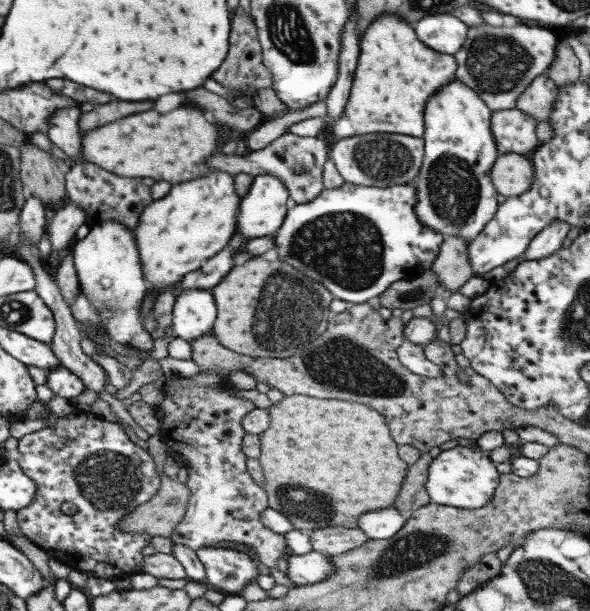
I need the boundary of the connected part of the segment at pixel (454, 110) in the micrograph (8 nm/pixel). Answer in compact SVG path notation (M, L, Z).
M456 79L440 88L436 96L430 95L427 102L423 108L423 158L418 174L408 183L417 190L414 212L426 227L444 237L458 235L468 244L484 228L499 206L496 201L497 192L489 177L490 167L499 156L489 129L491 110L476 92Z

